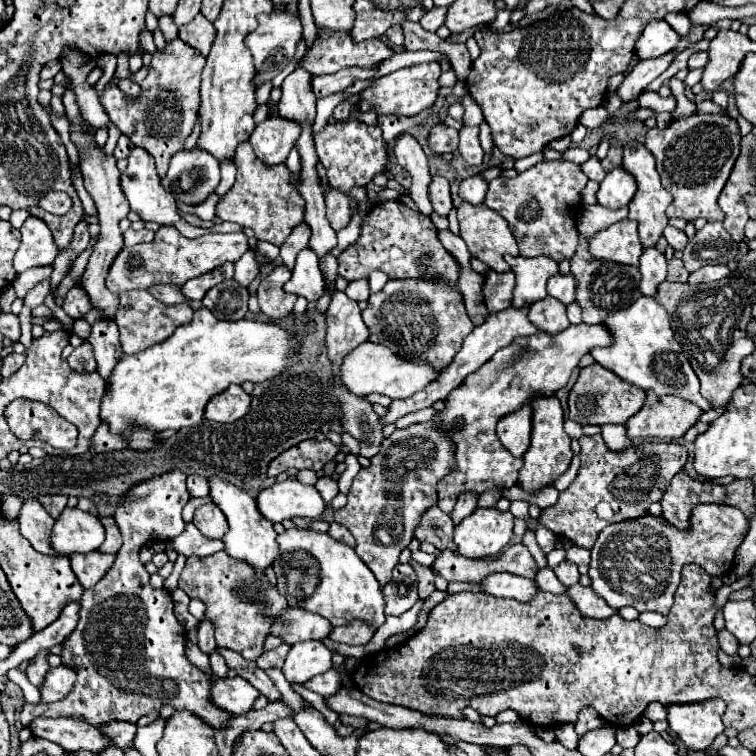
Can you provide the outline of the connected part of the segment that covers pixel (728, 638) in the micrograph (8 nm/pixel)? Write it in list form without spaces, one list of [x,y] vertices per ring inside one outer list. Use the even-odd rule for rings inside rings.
[[[722,631],[722,633],[718,633],[718,641],[720,641],[720,647],[722,647],[724,653],[728,653],[730,657],[738,655],[740,643],[734,639],[734,635],[730,635],[728,631]]]

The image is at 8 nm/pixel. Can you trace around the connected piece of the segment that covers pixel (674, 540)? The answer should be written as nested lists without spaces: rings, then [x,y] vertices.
[[[700,503],[690,515],[690,527],[678,529],[662,517],[644,515],[638,519],[608,525],[600,531],[590,561],[592,589],[614,609],[634,605],[638,611],[668,615],[680,583],[680,569],[686,563],[700,565],[710,577],[722,577],[734,565],[734,555],[748,533],[748,519],[738,507]]]

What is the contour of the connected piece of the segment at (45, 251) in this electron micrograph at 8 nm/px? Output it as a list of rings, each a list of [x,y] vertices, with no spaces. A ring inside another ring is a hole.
[[[28,217],[20,231],[22,243],[18,253],[14,255],[16,273],[24,273],[26,269],[40,265],[52,265],[58,255],[58,249],[54,247],[54,239],[46,223],[38,217]]]

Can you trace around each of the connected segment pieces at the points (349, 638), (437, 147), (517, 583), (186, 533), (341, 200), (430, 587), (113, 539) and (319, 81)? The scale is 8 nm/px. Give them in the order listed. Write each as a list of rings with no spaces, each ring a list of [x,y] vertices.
[[[354,621],[348,623],[346,627],[334,627],[328,635],[328,639],[332,639],[334,643],[346,643],[346,645],[364,645],[370,641],[370,637],[374,635],[372,627],[366,627],[366,623],[362,621]]]
[[[438,123],[428,133],[428,145],[434,153],[454,153],[458,149],[458,131],[452,127],[446,127],[444,123]]]
[[[506,573],[486,575],[476,585],[488,595],[504,595],[504,597],[512,597],[518,601],[528,601],[528,599],[532,599],[534,593],[538,593],[532,579],[518,577],[518,575],[506,575]]]
[[[186,523],[184,531],[172,539],[168,539],[168,543],[176,549],[176,553],[184,555],[186,559],[196,555],[196,557],[208,557],[214,555],[218,551],[222,551],[222,541],[216,539],[206,539],[194,523]]]
[[[322,185],[322,191],[324,191],[324,199],[326,199],[326,219],[330,221],[334,231],[340,231],[350,223],[352,203],[356,203],[356,205],[368,203],[368,195],[366,195],[364,187],[354,187],[352,191],[342,193],[340,189],[334,189],[332,185],[328,185],[328,187]]]
[[[412,559],[409,562],[415,572],[418,573],[418,595],[422,599],[426,599],[434,591],[434,575],[432,575],[432,571],[428,567],[422,567],[422,565]]]
[[[104,517],[102,519],[102,525],[104,525],[104,529],[106,529],[106,541],[100,545],[100,553],[110,553],[110,555],[114,555],[114,553],[118,553],[118,549],[120,549],[120,545],[122,545],[122,537],[120,537],[120,531],[118,531],[118,525],[116,525],[116,521],[112,519],[112,517]]]
[[[380,63],[370,67],[370,69],[362,69],[362,67],[346,67],[338,73],[330,73],[330,75],[318,75],[312,77],[312,89],[318,97],[326,97],[332,93],[340,93],[346,87],[350,87],[356,81],[364,81],[364,79],[372,79],[380,69]]]

